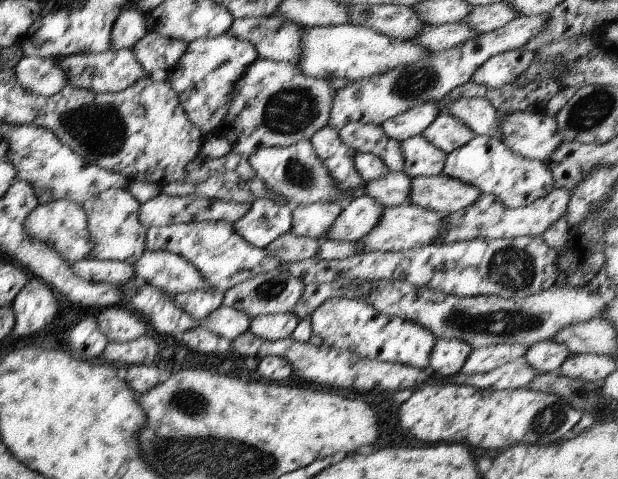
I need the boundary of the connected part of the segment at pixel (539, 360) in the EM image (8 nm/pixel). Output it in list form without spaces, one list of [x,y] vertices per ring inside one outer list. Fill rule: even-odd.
[[[543,339],[526,347],[523,360],[535,370],[535,374],[557,372],[559,364],[569,354],[570,352],[567,352],[567,348],[563,344],[557,344],[551,339]]]

